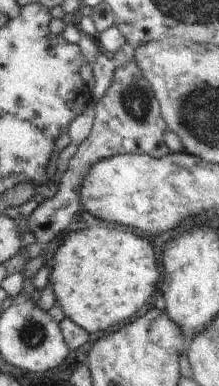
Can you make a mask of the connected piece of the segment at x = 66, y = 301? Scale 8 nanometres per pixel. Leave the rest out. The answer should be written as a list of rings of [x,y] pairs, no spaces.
[[[110,227],[69,231],[51,264],[56,303],[68,320],[89,334],[135,316],[156,292],[155,285],[161,278],[153,246],[145,238]]]

